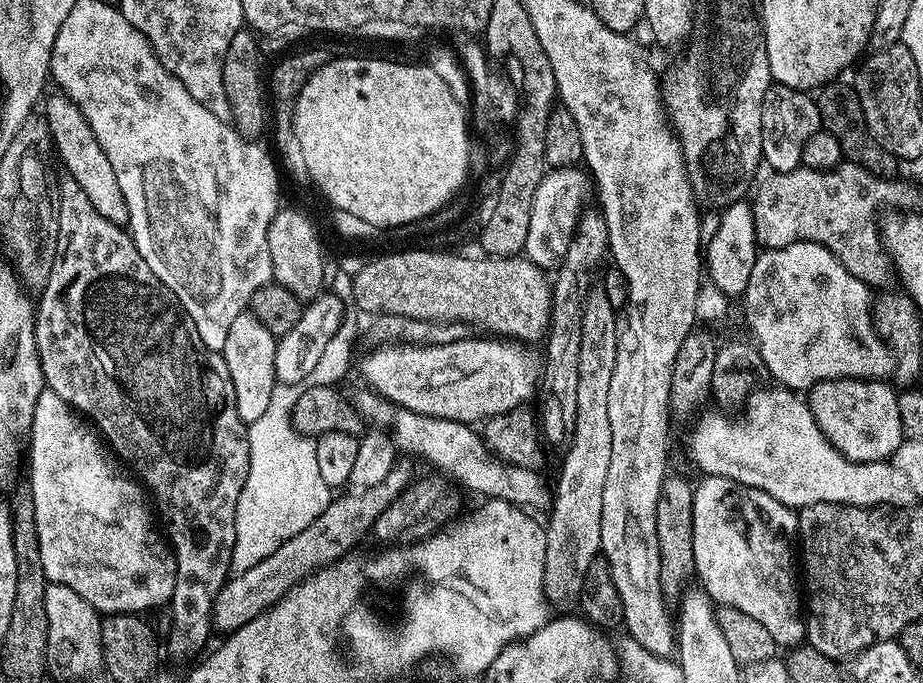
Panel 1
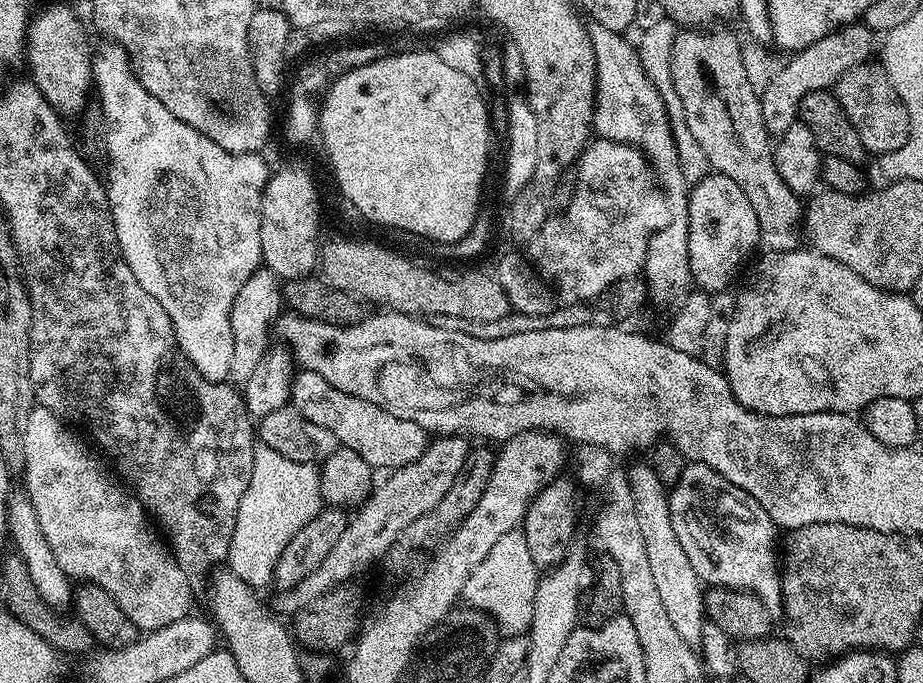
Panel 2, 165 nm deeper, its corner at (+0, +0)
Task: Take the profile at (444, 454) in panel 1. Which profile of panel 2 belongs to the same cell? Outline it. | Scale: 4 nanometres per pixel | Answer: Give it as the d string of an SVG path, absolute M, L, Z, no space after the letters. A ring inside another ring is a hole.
M300 370L293 375L290 404L291 407L298 409L304 418L310 418L310 422L326 426L326 430L334 434L339 447L354 450L354 454L358 454L358 458L362 458L374 470L380 468L393 470L411 464L427 450L430 443L429 433L425 432L422 426L418 426L418 422L406 422L406 418L394 418L394 414L382 410L380 406L374 406L372 402L354 398L350 394L342 394L342 390L334 390L334 386L326 382L326 378L321 378L319 374L313 372Z

